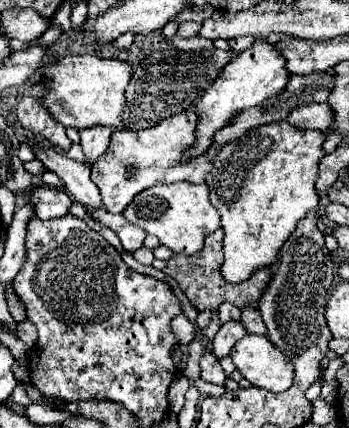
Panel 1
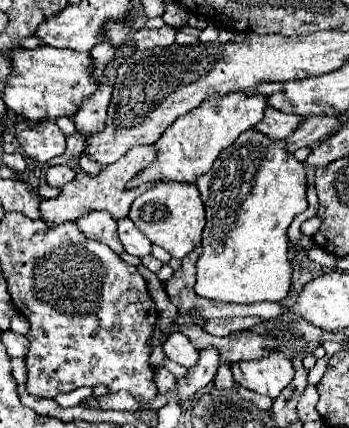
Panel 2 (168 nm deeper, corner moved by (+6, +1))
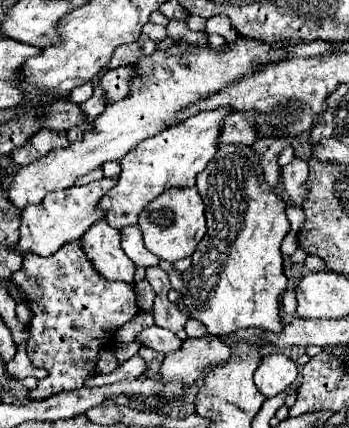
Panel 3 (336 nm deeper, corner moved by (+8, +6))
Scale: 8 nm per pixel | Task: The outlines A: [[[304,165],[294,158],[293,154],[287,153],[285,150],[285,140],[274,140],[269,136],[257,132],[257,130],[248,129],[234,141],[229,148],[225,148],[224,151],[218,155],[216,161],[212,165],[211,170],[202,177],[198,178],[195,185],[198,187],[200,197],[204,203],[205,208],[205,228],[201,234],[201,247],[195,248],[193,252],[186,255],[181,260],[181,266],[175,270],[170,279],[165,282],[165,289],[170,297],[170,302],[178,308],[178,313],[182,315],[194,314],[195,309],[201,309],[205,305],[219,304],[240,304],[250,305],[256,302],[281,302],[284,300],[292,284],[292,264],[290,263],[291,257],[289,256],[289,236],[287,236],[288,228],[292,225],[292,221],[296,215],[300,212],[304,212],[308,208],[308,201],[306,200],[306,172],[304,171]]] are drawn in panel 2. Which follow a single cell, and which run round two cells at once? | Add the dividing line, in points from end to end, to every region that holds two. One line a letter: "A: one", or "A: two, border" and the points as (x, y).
A: two, border (201, 246), (202, 251), (195, 261), (193, 289), (199, 296), (206, 297), (214, 303)

